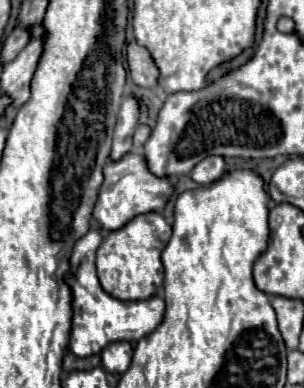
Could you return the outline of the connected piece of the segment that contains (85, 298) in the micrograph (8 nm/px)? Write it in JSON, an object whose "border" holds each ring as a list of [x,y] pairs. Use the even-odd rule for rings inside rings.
{"border":[[[95,225],[87,235],[83,235],[75,243],[71,255],[71,273],[67,273],[67,283],[73,291],[73,331],[69,349],[77,357],[101,353],[101,349],[105,349],[105,345],[113,341],[139,341],[163,321],[165,313],[165,301],[161,295],[153,295],[145,301],[121,301],[103,291],[95,273],[95,251],[101,245],[101,241],[103,231],[99,225]]]}

